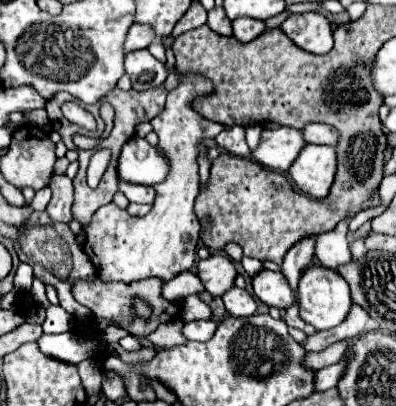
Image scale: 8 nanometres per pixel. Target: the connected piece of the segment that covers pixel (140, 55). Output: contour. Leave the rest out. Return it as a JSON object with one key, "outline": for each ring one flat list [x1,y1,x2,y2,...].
{"outline":[[135,50,125,54,125,72,129,74,135,90,147,90,159,86,167,78,165,64,153,58,149,50]]}

